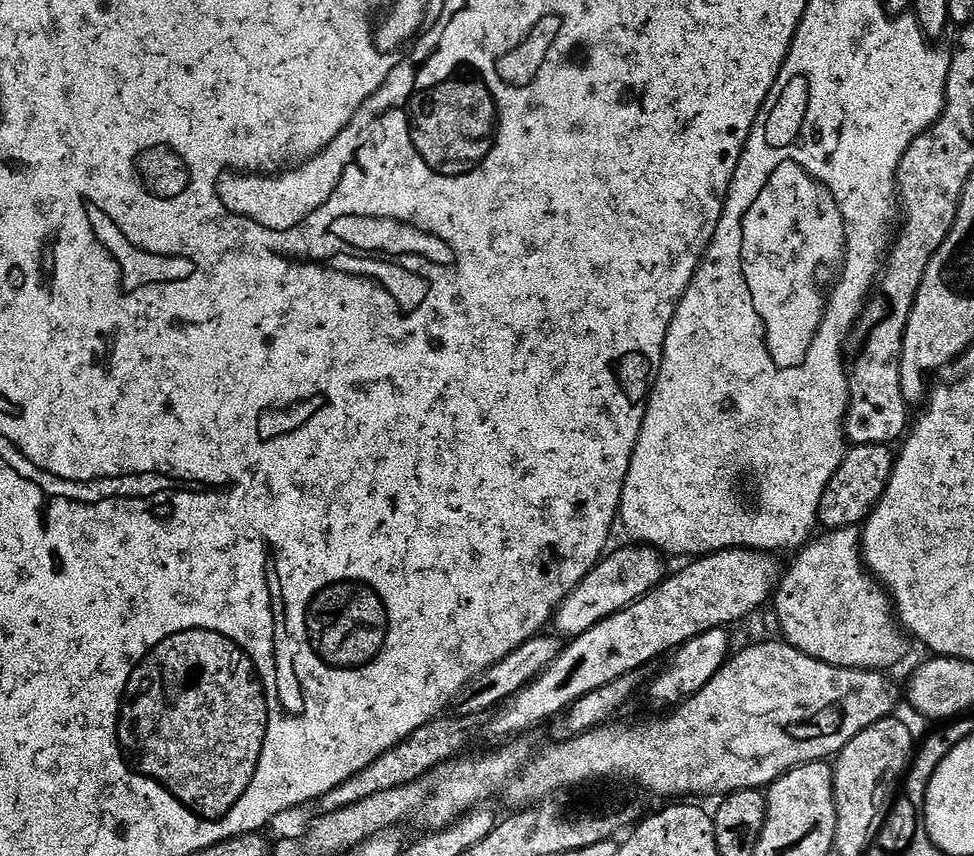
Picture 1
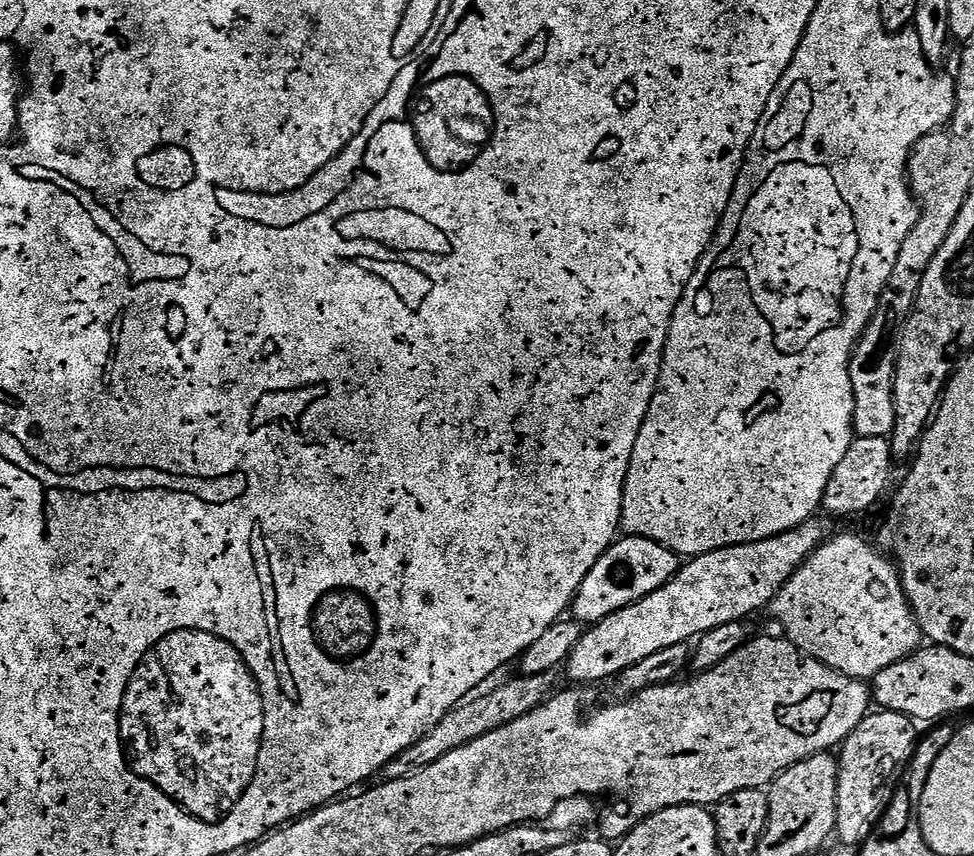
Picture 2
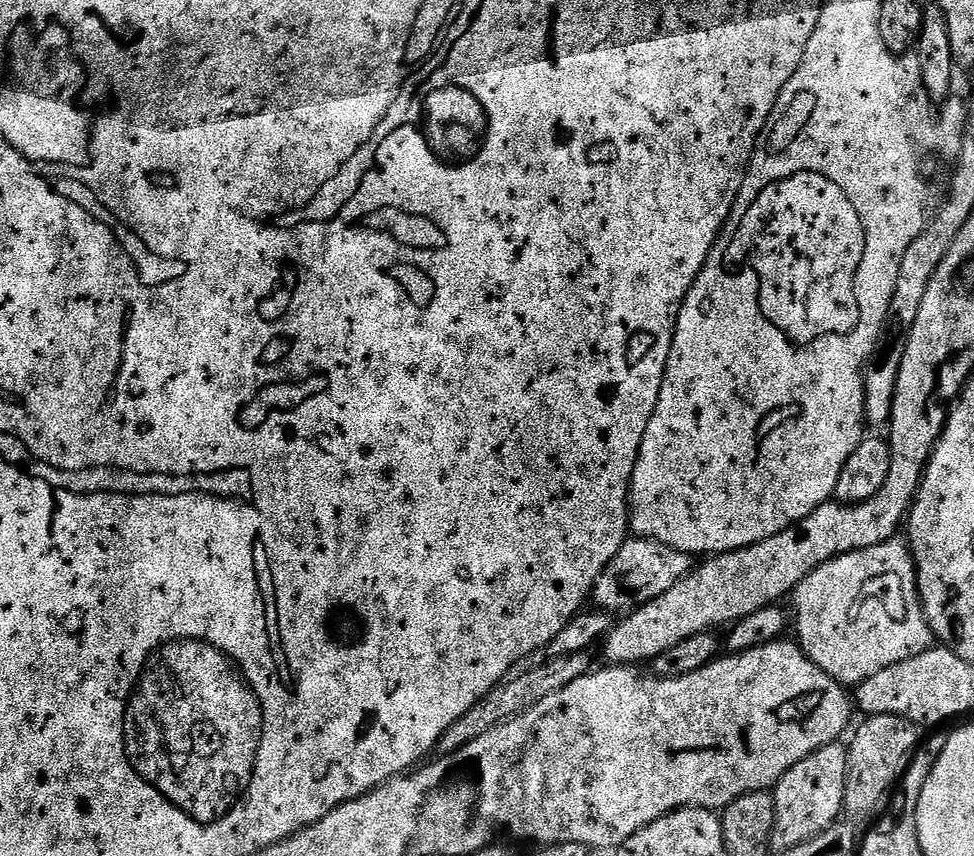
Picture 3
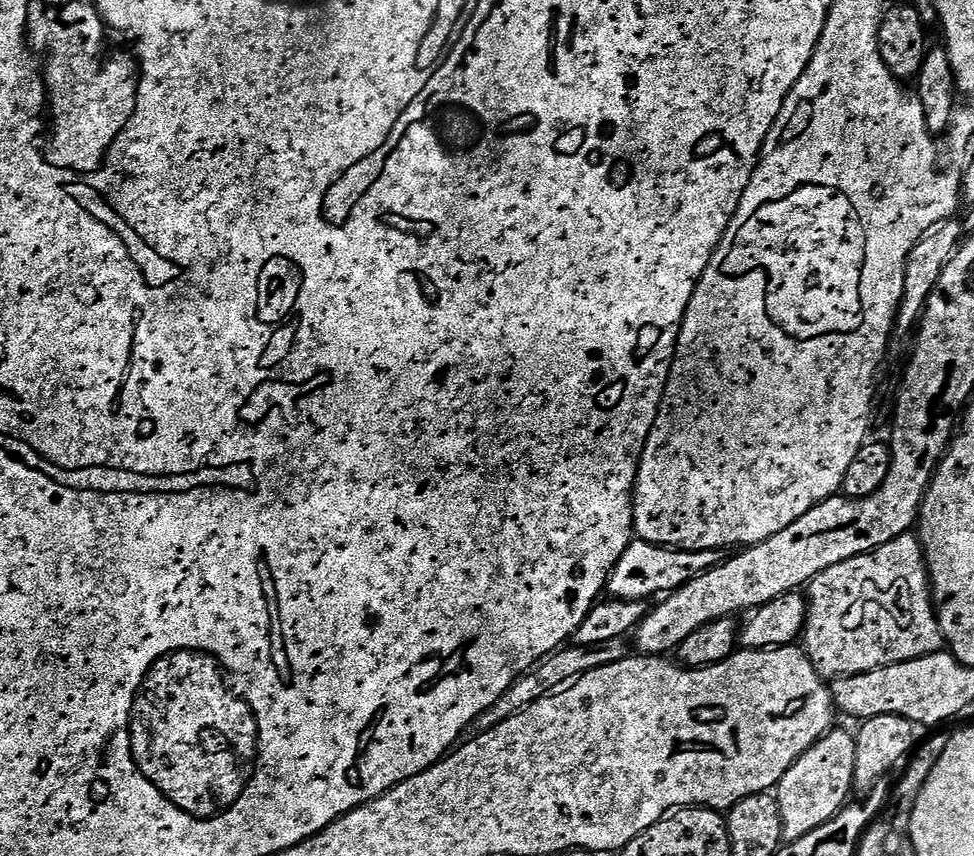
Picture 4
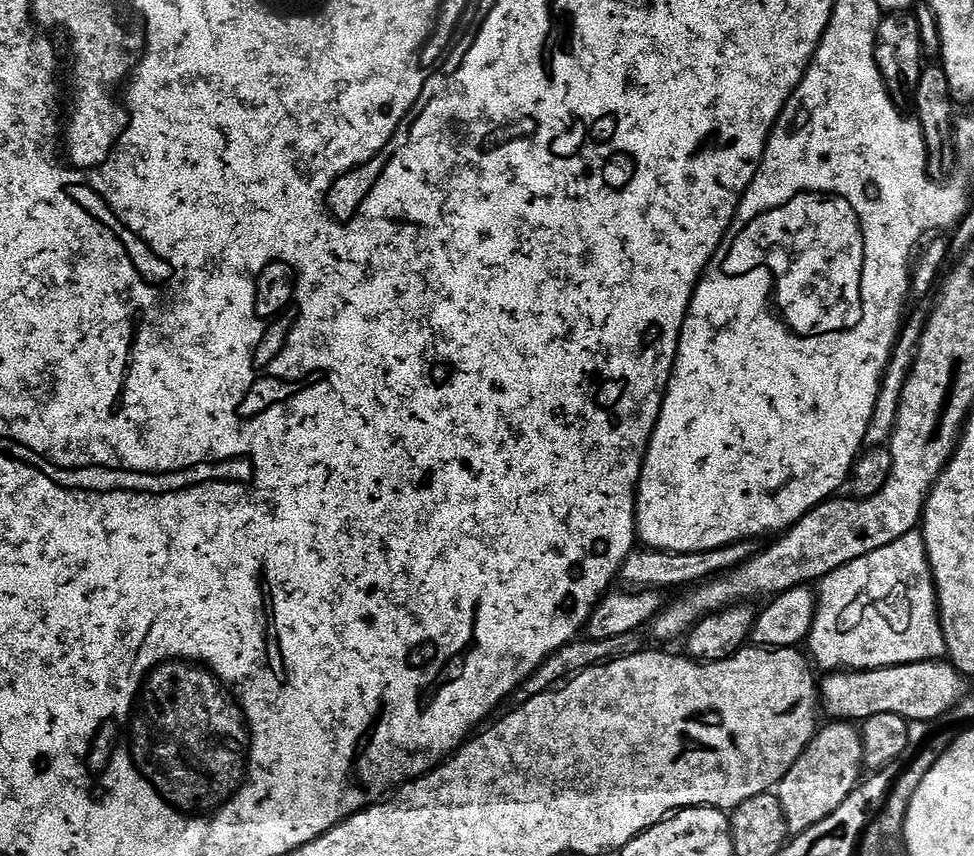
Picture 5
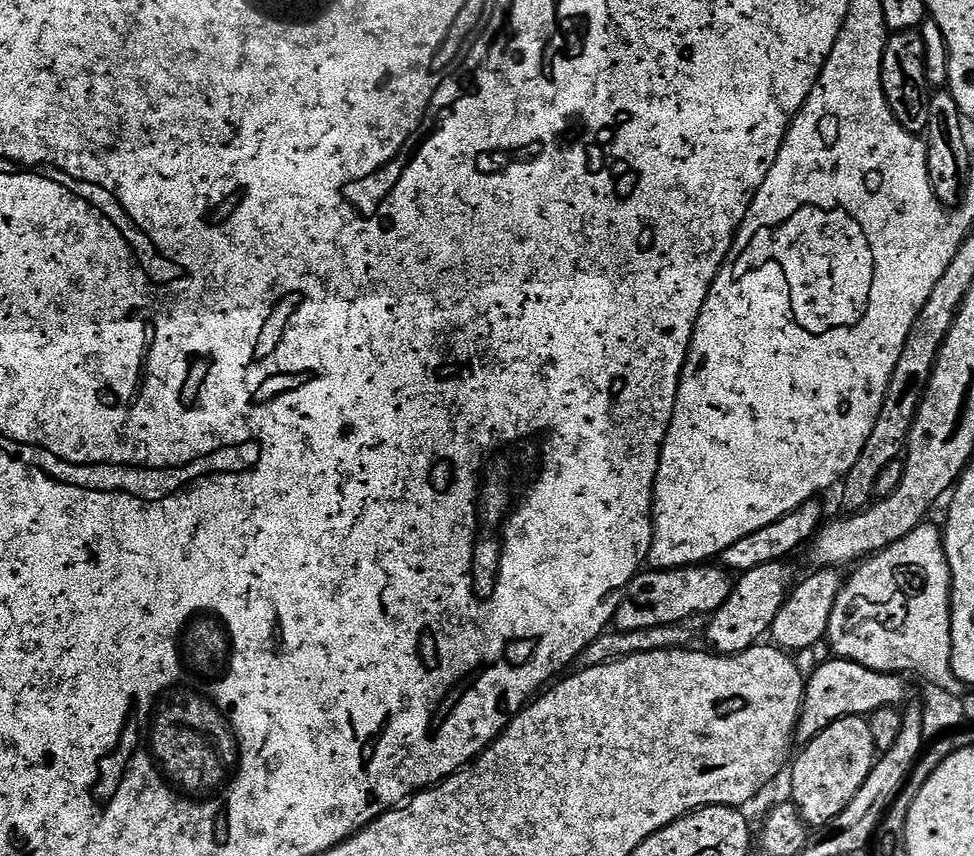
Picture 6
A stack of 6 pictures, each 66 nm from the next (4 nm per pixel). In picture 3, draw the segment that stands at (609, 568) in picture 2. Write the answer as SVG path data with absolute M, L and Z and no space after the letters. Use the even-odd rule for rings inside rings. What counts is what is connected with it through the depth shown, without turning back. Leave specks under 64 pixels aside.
M629 538L620 547L616 557L604 567L591 589L590 596L593 601L596 599L596 604L600 607L597 609L608 614L624 614L666 594L666 590L684 580L693 570L694 560L687 552L679 552L670 546L659 544L656 540Z

